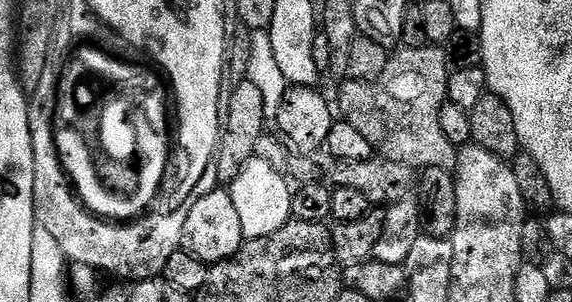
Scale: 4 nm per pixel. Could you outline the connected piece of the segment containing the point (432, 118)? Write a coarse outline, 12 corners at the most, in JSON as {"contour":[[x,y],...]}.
{"contour":[[419,44],[338,114],[381,159],[455,171],[440,113],[450,55]]}

